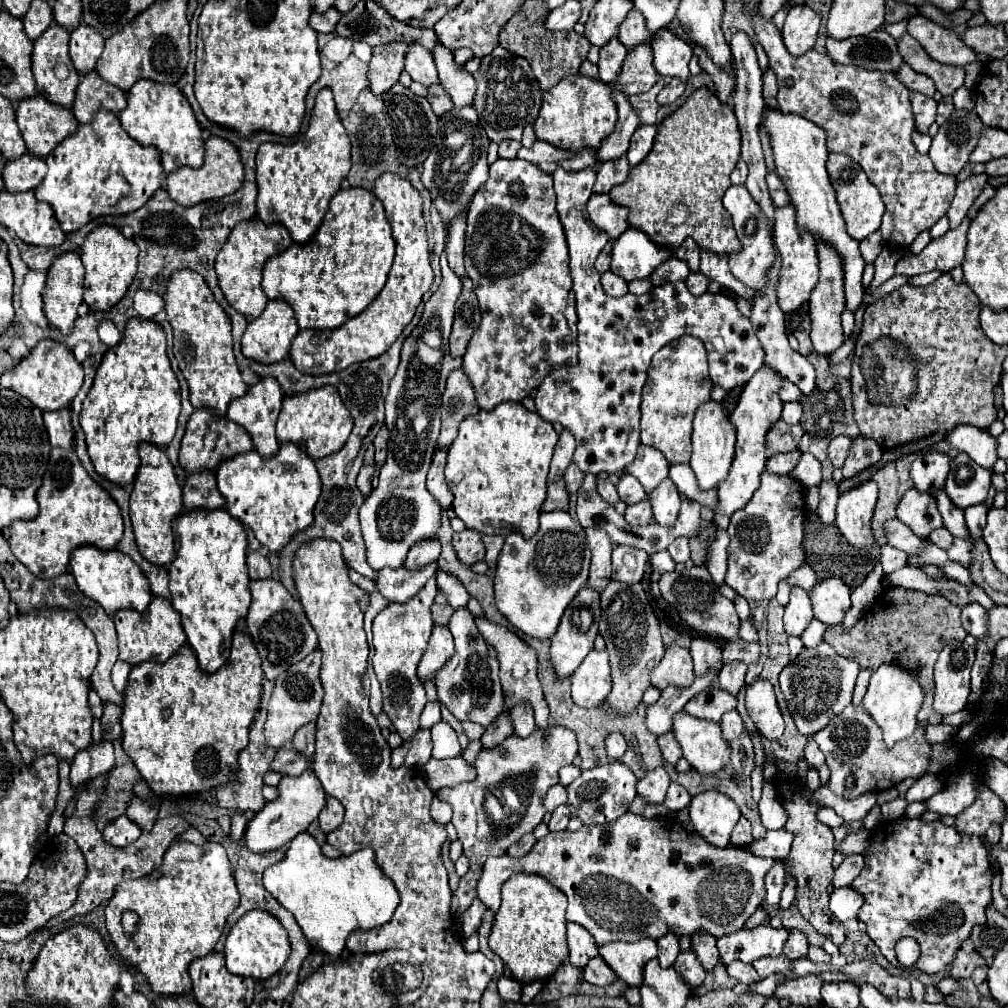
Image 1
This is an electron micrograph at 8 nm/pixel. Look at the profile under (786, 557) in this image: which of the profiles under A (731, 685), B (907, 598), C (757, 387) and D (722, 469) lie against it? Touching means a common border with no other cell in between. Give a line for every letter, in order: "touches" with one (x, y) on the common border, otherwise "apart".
A: apart
B: apart
C: touches (747, 501)
D: apart

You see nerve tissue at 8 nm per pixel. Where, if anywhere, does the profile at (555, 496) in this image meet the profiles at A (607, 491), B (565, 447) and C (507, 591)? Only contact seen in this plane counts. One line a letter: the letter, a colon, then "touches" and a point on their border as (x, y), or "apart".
A: apart
B: touches (554, 480)
C: touches (553, 510)

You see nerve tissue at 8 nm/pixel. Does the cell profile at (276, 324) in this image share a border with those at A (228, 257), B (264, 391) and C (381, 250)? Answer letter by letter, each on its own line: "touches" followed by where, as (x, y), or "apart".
A: touches (260, 312)
B: apart
C: touches (291, 308)

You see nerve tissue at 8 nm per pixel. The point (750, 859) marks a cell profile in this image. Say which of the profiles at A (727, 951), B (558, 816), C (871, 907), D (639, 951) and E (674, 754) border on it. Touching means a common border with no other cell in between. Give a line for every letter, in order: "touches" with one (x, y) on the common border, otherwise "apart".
A: touches (731, 933)
B: touches (558, 830)
C: apart
D: touches (629, 942)
E: apart

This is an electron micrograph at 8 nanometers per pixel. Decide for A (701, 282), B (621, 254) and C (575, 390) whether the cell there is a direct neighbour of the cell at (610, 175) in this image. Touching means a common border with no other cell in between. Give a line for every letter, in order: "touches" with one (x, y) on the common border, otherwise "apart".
A: apart
B: apart
C: touches (594, 180)

